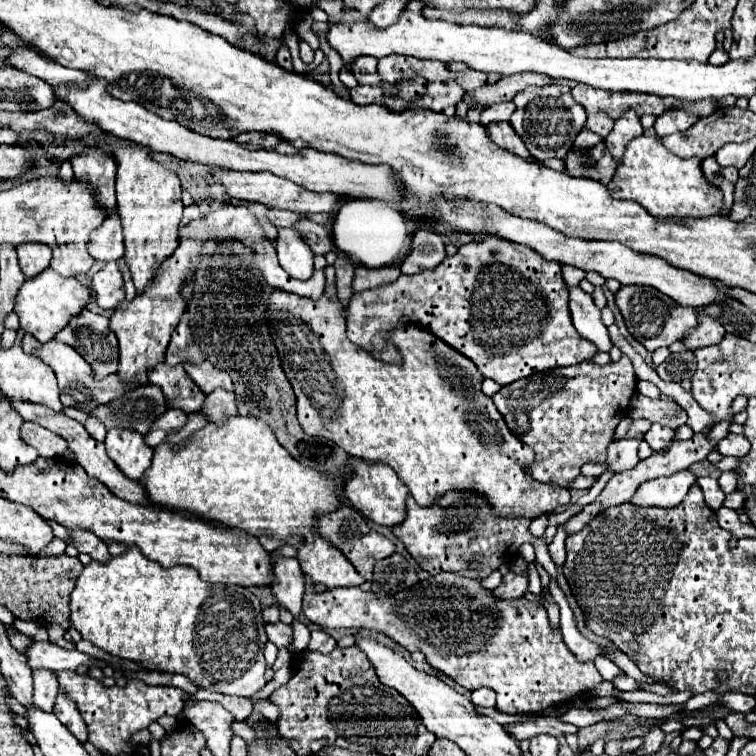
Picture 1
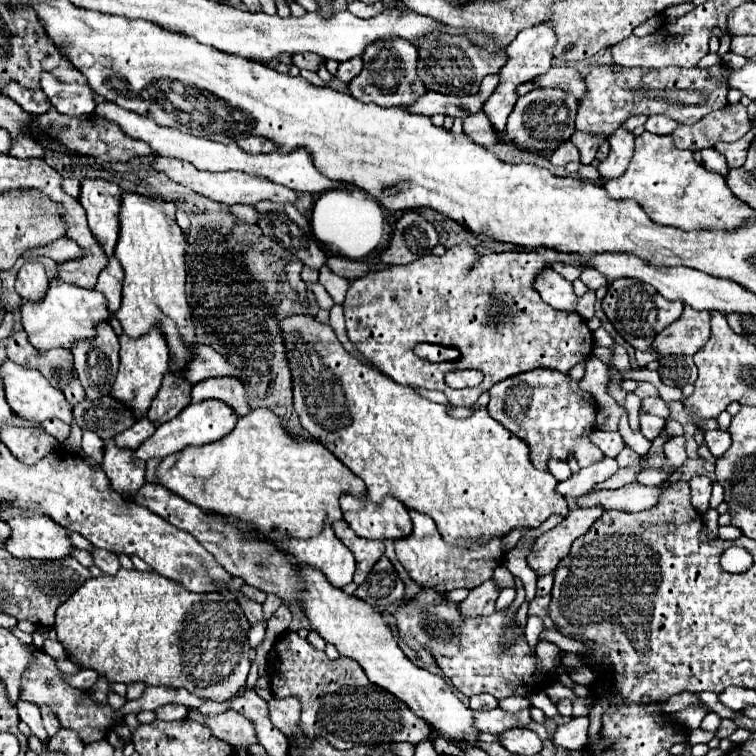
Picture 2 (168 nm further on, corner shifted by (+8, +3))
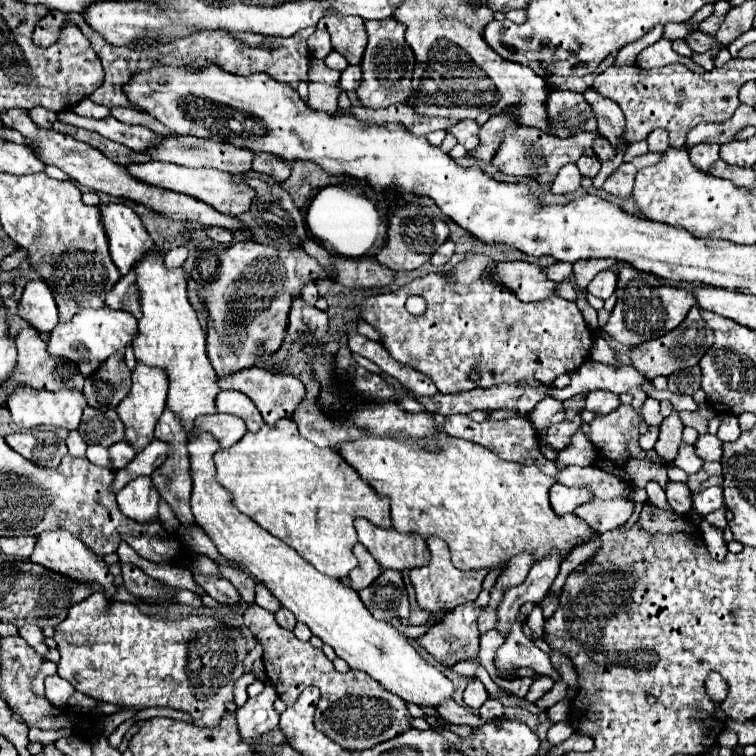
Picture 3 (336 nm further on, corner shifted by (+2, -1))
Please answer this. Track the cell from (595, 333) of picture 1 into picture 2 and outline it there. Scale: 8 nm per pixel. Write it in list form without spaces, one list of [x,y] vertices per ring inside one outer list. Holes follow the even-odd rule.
[[[554,270],[542,272],[542,274],[536,278],[536,290],[538,290],[538,294],[540,294],[552,308],[562,310],[562,312],[578,314],[578,312],[576,312],[578,296],[576,296],[574,290],[572,290],[572,282],[564,280],[558,272],[554,272]]]

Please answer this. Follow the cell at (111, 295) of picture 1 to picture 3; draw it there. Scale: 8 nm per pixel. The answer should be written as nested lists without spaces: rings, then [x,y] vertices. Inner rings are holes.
[[[134,270],[122,276],[120,282],[108,292],[106,304],[112,310],[126,310],[136,318],[142,314],[142,310],[138,308],[138,288],[134,288]]]

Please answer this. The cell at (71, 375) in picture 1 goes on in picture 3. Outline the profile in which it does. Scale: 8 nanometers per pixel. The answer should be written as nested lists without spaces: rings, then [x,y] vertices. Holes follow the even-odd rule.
[[[22,328],[16,336],[16,346],[18,346],[18,362],[14,368],[14,376],[10,376],[10,384],[16,386],[28,386],[28,388],[36,388],[36,390],[62,390],[62,388],[76,388],[82,390],[84,378],[78,372],[78,366],[70,360],[64,360],[64,368],[62,368],[62,358],[50,356],[46,350],[46,342],[40,338],[40,334],[34,328]]]

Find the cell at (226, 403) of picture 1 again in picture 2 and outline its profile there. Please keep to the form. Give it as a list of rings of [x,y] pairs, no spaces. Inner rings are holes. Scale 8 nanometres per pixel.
[[[202,400],[200,404],[190,404],[188,408],[184,408],[184,412],[180,412],[180,416],[172,418],[166,424],[160,424],[160,428],[156,428],[156,432],[144,444],[140,444],[134,456],[140,460],[164,458],[168,454],[180,452],[186,446],[198,446],[220,440],[222,436],[232,432],[236,420],[238,420],[236,412],[232,412],[232,408],[228,408],[228,404],[224,404],[222,400]]]

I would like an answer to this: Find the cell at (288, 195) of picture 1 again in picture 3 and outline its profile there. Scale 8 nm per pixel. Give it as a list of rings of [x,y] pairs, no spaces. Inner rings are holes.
[[[148,160],[148,162],[142,162],[142,164],[130,164],[130,166],[126,166],[126,170],[130,172],[130,176],[134,176],[136,180],[142,180],[144,184],[198,198],[198,200],[214,206],[218,212],[230,214],[230,216],[240,216],[242,212],[246,212],[252,204],[252,198],[254,198],[254,190],[248,188],[248,184],[234,184],[232,178],[226,172],[220,172],[220,170],[186,168],[186,166],[156,162],[156,160]]]

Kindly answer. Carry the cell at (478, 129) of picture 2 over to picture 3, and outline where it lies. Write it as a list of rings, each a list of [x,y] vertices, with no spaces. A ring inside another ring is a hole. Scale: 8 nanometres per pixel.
[[[460,120],[458,124],[450,126],[446,132],[456,136],[458,144],[462,144],[466,150],[472,150],[478,144],[478,130],[480,126],[474,120]]]

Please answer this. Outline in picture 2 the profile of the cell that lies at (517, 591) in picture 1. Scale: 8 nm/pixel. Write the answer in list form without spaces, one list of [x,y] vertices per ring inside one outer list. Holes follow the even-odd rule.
[[[490,578],[484,584],[476,586],[468,594],[468,598],[460,602],[460,612],[464,612],[464,616],[488,616],[494,612],[494,604],[496,604],[498,594],[500,594],[500,588]]]

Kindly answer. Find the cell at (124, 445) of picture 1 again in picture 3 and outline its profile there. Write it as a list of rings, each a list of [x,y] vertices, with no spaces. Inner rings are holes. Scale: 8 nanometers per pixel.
[[[140,476],[126,484],[118,494],[116,494],[120,510],[136,520],[136,522],[148,522],[148,520],[158,520],[158,492],[148,476]]]

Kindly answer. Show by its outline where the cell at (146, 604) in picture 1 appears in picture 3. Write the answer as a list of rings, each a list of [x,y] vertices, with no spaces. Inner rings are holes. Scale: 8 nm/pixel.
[[[94,592],[70,608],[66,620],[54,628],[54,642],[60,652],[58,676],[68,680],[74,690],[130,710],[164,706],[188,712],[198,728],[216,728],[220,724],[226,702],[232,700],[234,682],[244,674],[242,662],[248,654],[246,638],[240,630],[226,628],[210,616],[190,616],[180,622],[158,620],[142,614],[134,604],[110,604],[102,592]]]

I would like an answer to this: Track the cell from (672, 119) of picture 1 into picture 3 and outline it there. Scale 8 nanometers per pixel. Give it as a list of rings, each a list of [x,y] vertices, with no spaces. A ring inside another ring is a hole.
[[[654,130],[650,136],[648,136],[648,146],[652,152],[666,152],[668,148],[668,132],[666,130]]]

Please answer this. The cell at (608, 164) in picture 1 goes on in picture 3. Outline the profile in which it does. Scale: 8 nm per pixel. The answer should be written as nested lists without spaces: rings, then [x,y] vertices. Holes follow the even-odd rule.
[[[596,136],[596,138],[594,138],[592,150],[596,152],[596,156],[598,156],[600,160],[612,160],[612,158],[616,156],[616,152],[614,152],[612,144],[610,144],[604,136]]]

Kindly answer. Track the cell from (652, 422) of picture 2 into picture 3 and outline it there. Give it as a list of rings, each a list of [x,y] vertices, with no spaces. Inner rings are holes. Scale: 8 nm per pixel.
[[[646,398],[644,404],[640,406],[640,416],[648,426],[660,426],[660,422],[664,420],[660,414],[660,402],[654,398]]]

